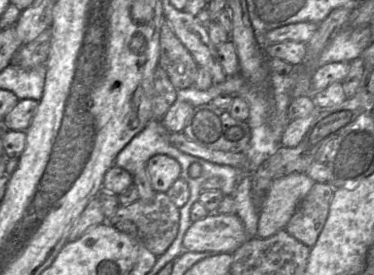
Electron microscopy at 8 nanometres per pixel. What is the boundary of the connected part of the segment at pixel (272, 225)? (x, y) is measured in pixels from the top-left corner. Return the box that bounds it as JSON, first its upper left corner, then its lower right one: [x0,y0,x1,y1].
[257,173,313,238]

